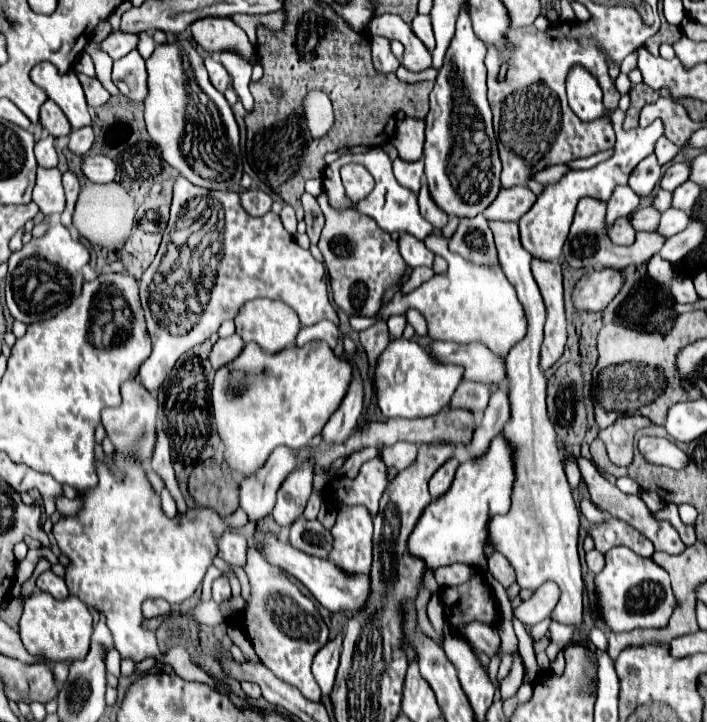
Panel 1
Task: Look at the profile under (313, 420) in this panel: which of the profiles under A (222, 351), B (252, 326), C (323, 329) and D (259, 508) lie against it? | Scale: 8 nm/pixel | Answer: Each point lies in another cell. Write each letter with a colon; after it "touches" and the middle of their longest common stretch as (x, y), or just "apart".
A: touches (233, 359)
B: touches (267, 351)
C: touches (315, 340)
D: touches (268, 457)

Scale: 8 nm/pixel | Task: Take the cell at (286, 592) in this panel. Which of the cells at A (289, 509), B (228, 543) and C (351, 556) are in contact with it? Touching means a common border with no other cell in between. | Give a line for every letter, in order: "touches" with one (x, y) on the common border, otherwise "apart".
A: apart
B: touches (245, 555)
C: apart

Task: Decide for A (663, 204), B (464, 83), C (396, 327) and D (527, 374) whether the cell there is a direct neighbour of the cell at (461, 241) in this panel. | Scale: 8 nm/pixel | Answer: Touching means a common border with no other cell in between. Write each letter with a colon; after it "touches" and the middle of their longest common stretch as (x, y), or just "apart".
A: apart
B: touches (471, 217)
C: apart
D: touches (494, 242)

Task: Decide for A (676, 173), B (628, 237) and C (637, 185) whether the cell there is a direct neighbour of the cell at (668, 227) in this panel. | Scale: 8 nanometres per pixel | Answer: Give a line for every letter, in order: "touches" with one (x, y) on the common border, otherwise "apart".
A: apart
B: apart
C: apart

